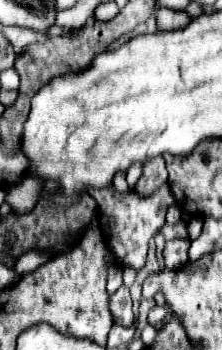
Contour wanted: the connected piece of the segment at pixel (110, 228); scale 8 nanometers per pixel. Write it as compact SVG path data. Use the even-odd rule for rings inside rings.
M165 184L163 188L159 188L157 192L153 192L147 198L143 198L135 192L119 194L113 186L101 188L101 190L89 190L89 194L99 204L99 222L103 224L103 230L105 230L103 236L105 236L107 246L113 252L117 264L121 268L131 266L135 270L141 270L147 262L147 244L149 244L149 240L163 228L165 212L167 212L169 206L176 204L169 186Z

